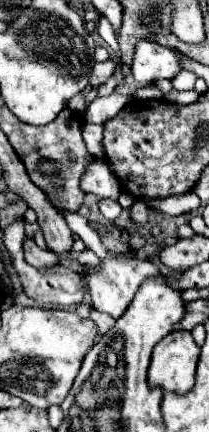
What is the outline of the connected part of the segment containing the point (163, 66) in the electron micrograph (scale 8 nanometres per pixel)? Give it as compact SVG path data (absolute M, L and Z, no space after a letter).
M141 40L135 48L135 58L131 64L131 74L141 84L153 84L157 80L173 80L183 70L177 52L153 44L151 40Z

